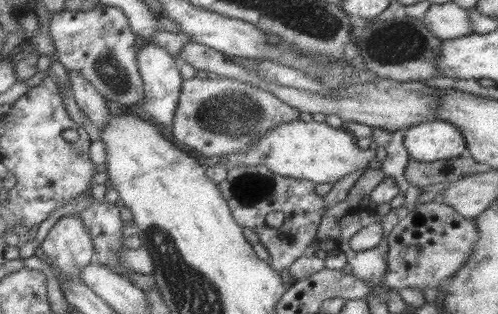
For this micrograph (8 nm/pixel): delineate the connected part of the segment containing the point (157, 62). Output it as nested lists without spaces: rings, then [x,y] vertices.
[[[146,41],[142,47],[137,49],[135,62],[138,73],[143,83],[145,97],[140,106],[143,109],[143,117],[152,123],[156,123],[162,129],[164,126],[171,127],[174,110],[177,104],[177,97],[180,93],[182,78],[178,74],[178,62],[166,48],[159,47],[151,41]]]

